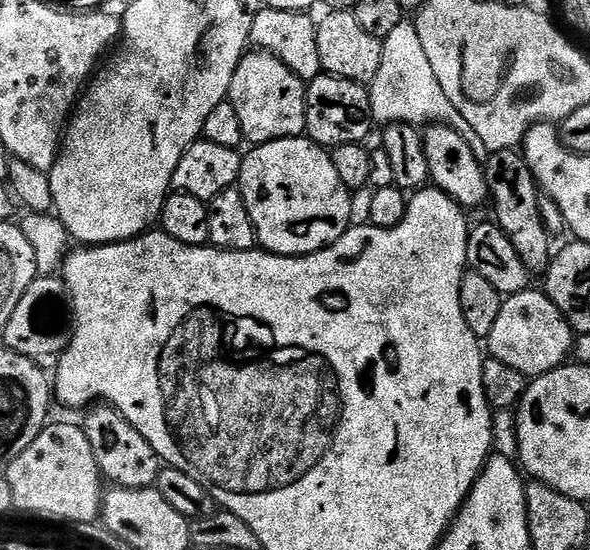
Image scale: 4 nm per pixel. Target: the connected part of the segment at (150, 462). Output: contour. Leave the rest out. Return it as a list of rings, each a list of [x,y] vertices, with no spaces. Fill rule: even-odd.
[[[96,406],[91,413],[87,419],[88,433],[86,432],[85,438],[95,458],[95,466],[98,467],[100,476],[116,488],[154,488],[161,470],[161,460],[154,449],[143,440],[141,432],[110,406]]]

